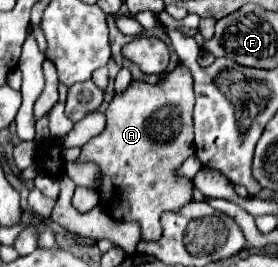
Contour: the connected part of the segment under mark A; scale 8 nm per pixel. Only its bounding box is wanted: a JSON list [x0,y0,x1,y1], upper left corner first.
[76,66,194,240]

